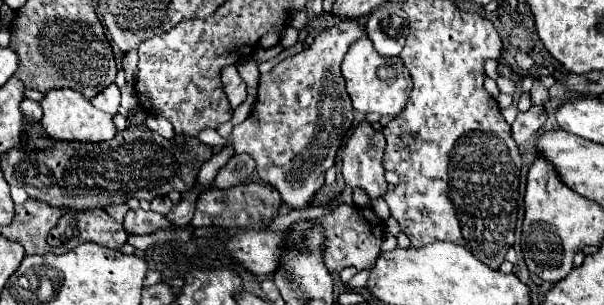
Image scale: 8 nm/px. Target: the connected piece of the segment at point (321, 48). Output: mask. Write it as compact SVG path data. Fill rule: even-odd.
M343 18L339 24L331 28L323 28L313 44L309 48L303 48L301 52L281 60L269 74L263 74L259 80L259 98L253 106L251 116L233 128L233 132L223 138L217 130L207 128L199 132L199 140L207 146L227 146L231 144L237 154L247 152L257 162L257 174L263 182L271 184L279 190L281 200L293 208L293 210L307 210L313 202L313 196L319 192L319 188L325 184L325 172L335 164L335 154L341 146L341 140L345 132L353 124L353 108L349 94L345 90L345 78L341 76L341 62L347 52L347 48L359 40L359 36L365 36L365 26L357 18Z

